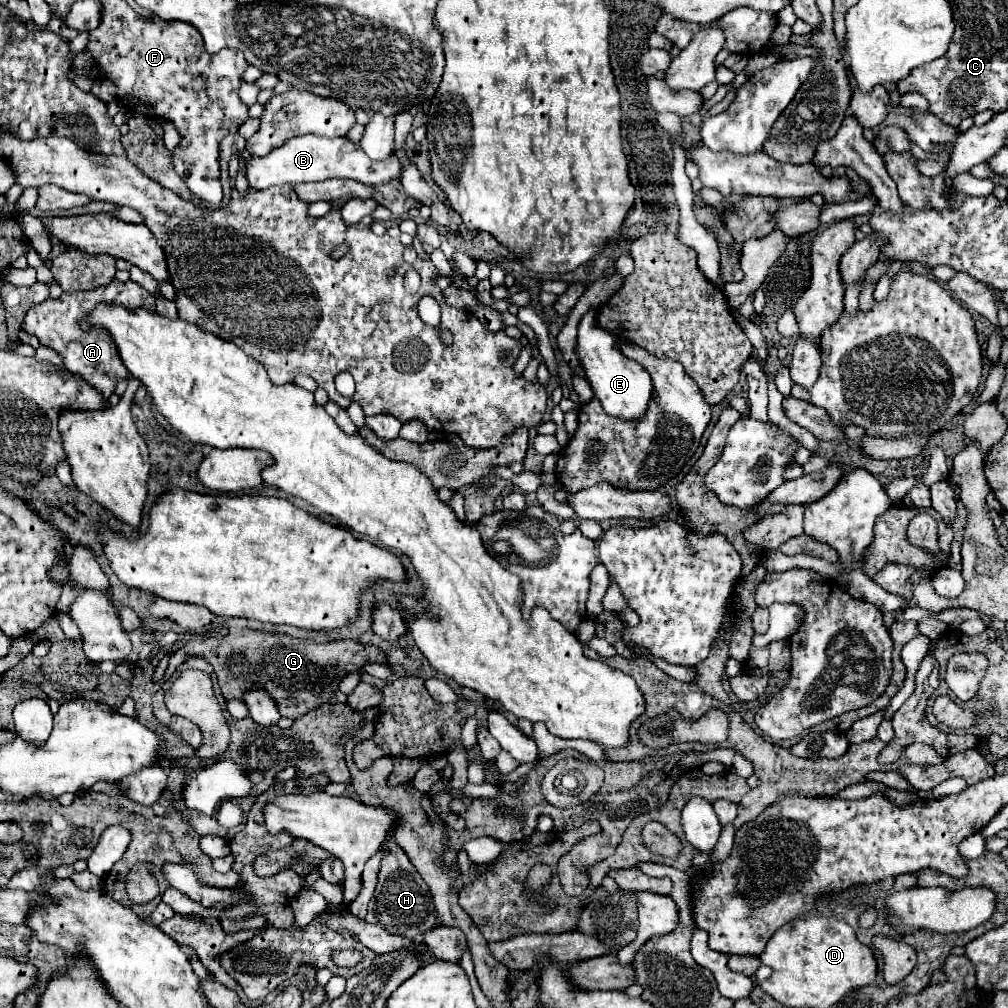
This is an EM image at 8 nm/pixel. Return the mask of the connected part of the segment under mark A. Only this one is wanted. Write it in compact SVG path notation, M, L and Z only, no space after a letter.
M114 279L110 285L102 285L96 287L92 291L76 291L76 293L62 293L58 299L46 299L38 305L32 305L22 321L22 329L28 335L38 337L40 345L54 349L62 361L64 367L68 371L80 373L88 383L92 383L94 387L98 387L102 391L104 397L110 397L116 389L116 383L120 379L126 379L130 373L124 367L122 359L118 357L118 349L114 345L112 335L102 329L102 327L88 327L82 329L80 321L90 315L90 311L98 305L98 303L110 303L110 305L120 305L128 311L138 309L138 307L146 307L152 309L156 305L156 297L150 295L146 289L142 289L138 283L134 281L126 281L120 283L118 279Z

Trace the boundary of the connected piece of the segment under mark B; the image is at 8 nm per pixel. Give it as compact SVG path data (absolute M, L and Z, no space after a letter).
M300 135L286 145L270 151L266 157L252 155L250 159L244 159L244 175L248 179L250 189L264 191L272 185L296 185L296 183L310 183L310 181L326 181L326 179L352 179L366 185L380 185L386 181L398 181L400 165L398 157L390 157L390 161L370 161L366 157L364 149L350 139L338 137L338 139L326 139L320 135Z

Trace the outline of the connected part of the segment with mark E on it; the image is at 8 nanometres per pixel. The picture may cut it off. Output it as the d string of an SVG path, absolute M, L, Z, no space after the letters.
M590 309L580 321L578 349L576 349L578 357L582 359L582 369L586 373L586 379L590 381L596 399L602 403L608 415L618 417L622 421L640 421L646 415L654 385L648 371L640 363L624 357L620 351L614 349L614 341L616 341L614 337L602 333L602 329L594 325L594 309Z

